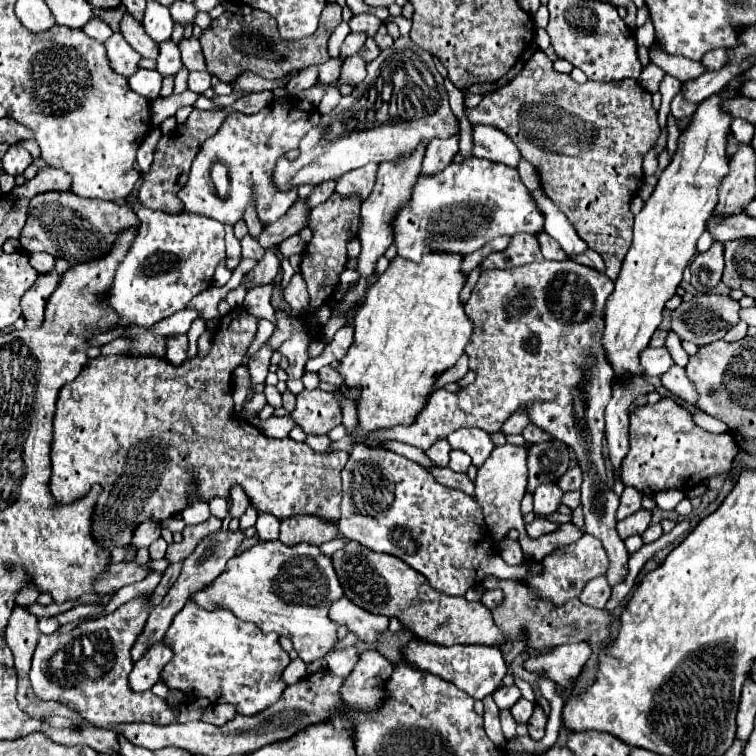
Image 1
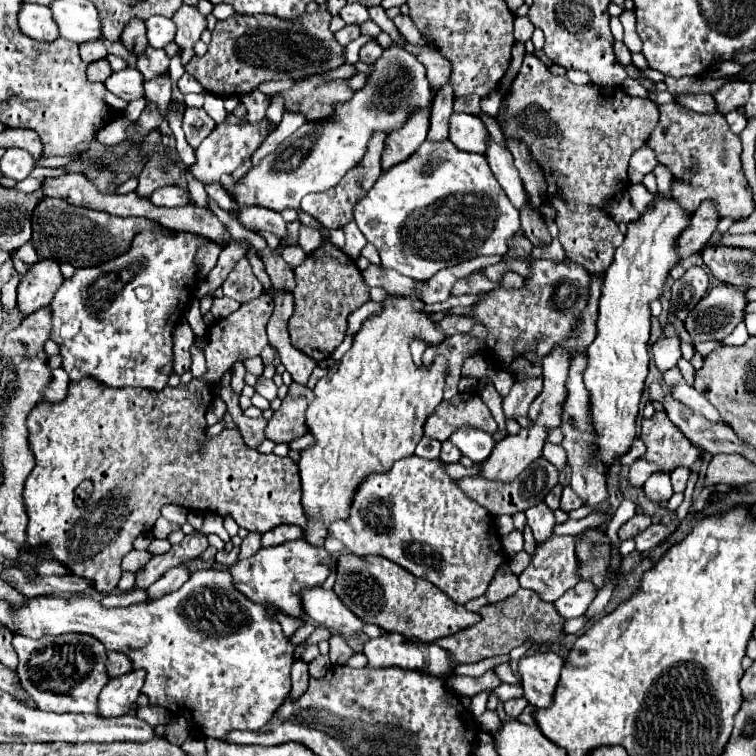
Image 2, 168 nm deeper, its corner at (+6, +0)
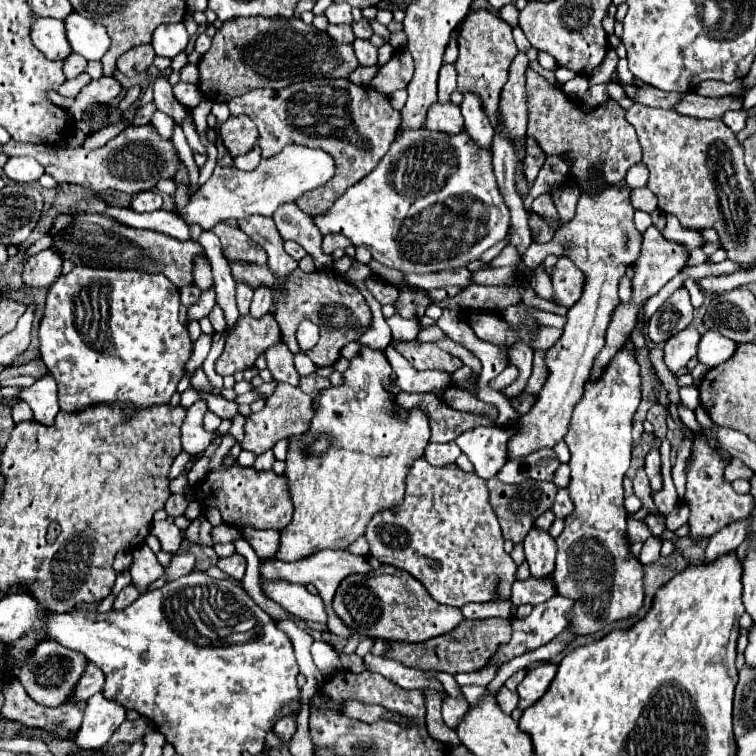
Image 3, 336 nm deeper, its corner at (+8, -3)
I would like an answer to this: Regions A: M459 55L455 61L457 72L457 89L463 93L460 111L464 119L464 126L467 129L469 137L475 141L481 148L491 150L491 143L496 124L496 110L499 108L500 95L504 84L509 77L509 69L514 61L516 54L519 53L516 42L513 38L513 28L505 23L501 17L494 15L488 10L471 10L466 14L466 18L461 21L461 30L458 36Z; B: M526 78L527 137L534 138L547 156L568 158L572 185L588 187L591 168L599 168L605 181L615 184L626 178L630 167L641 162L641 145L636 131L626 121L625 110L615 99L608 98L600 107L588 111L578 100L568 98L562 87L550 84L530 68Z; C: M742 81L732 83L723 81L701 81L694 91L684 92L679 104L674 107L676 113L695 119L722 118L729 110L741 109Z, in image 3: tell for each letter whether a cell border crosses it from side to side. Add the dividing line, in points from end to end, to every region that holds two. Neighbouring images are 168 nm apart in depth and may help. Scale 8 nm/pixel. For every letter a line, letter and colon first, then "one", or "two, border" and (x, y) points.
A: two, border (463, 94), (466, 91), (472, 91), (480, 98), (483, 111), (493, 125)
B: one
C: two, border (693, 91), (702, 96), (738, 95), (741, 97)

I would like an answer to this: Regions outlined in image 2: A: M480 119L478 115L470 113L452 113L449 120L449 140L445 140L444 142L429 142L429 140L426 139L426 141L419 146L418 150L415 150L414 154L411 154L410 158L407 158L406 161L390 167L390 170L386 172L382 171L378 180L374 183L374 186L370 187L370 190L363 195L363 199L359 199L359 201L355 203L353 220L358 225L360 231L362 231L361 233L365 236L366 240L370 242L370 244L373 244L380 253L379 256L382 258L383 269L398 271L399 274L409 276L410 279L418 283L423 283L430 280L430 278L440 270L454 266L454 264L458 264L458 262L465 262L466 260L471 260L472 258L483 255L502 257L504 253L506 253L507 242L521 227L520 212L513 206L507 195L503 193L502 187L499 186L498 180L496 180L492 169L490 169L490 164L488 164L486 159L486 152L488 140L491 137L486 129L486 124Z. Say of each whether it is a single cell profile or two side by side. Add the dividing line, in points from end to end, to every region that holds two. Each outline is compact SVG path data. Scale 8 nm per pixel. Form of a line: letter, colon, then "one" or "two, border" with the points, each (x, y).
A: two, border (449, 139), (459, 150), (485, 155)

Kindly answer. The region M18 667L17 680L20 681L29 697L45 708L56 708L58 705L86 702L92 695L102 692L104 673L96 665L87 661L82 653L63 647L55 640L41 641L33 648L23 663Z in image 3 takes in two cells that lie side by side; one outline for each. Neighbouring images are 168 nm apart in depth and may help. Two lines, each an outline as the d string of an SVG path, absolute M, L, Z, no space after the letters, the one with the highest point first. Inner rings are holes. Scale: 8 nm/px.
M55 640L41 641L33 648L23 663L18 667L17 680L20 681L29 697L45 708L56 708L58 705L70 703L72 690L79 684L89 661L82 653L63 647Z
M88 663L84 674L79 679L79 684L76 685L75 690L72 690L70 701L73 704L77 702L86 702L92 695L102 692L104 688L104 673L93 663Z

